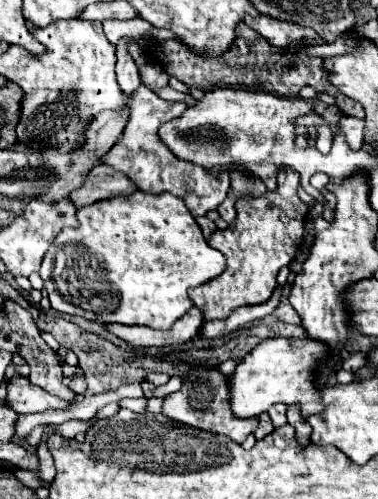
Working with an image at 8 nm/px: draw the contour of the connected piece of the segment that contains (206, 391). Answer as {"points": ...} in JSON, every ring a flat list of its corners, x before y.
{"points":[[199,367,199,373,189,375,183,387,177,393,167,395,163,411,165,417,179,421,183,425,193,425,197,429,227,435,235,443,243,443,247,435,251,435,257,427,257,419,235,419,229,407,229,391,227,391,227,377,221,375,215,367]]}

